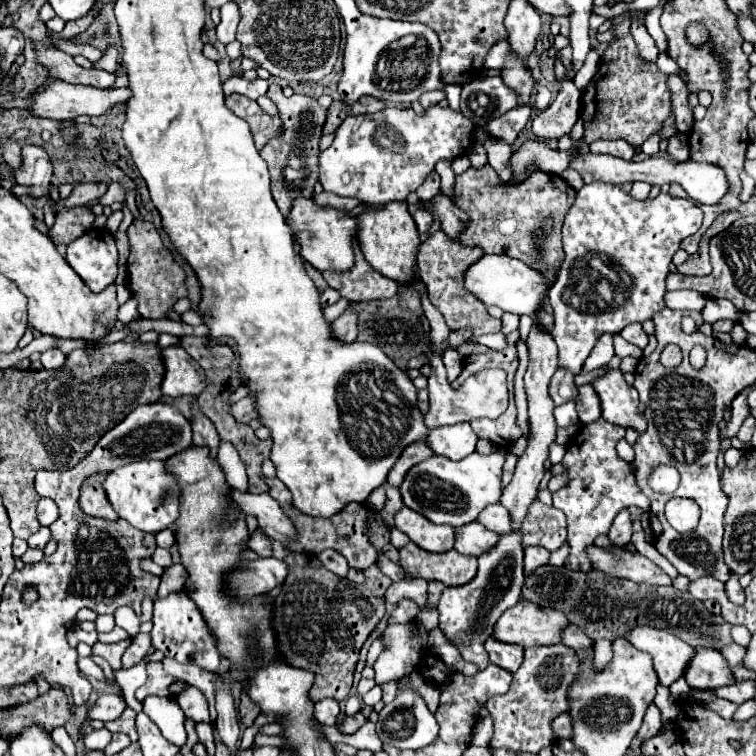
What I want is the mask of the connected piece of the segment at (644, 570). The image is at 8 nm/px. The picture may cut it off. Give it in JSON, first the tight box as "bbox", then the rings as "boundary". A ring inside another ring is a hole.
{"bbox":[587,547,669,585],"boundary":[[[591,547],[591,551],[587,553],[591,555],[593,567],[603,571],[605,575],[615,575],[647,585],[669,585],[669,575],[639,553],[629,553],[621,549],[605,551],[599,547]]]}

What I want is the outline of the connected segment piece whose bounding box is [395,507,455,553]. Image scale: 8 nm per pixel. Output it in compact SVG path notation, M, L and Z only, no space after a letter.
M403 507L395 515L395 527L409 535L409 539L419 545L421 549L429 553L445 553L453 549L455 543L455 531L447 525L435 525L423 515L411 511L409 507Z

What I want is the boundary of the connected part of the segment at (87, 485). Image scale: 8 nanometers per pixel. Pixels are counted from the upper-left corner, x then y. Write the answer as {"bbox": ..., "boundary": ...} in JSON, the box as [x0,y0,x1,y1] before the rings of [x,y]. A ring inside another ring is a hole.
{"bbox":[79,473,119,521],"boundary":[[[97,473],[97,475],[91,475],[89,479],[85,479],[81,493],[79,493],[79,507],[89,517],[101,517],[101,519],[115,521],[119,517],[109,507],[111,503],[107,503],[107,497],[103,495],[103,487],[101,487],[103,479],[105,479],[103,473]]]}

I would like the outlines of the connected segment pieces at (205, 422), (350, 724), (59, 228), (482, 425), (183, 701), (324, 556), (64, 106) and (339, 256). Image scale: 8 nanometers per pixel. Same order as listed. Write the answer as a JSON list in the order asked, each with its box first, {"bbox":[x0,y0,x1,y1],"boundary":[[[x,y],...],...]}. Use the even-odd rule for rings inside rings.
[{"bbox":[193,403,219,457],"boundary":[[[197,403],[193,405],[193,445],[195,447],[209,447],[211,457],[217,457],[217,447],[219,447],[219,435],[215,431],[215,425],[199,411]]]},{"bbox":[337,713,367,735],"boundary":[[[355,713],[355,715],[351,715],[351,717],[345,715],[343,723],[337,725],[337,729],[339,729],[341,733],[345,733],[345,735],[351,735],[351,733],[355,733],[365,721],[367,721],[367,719],[363,717],[363,713]]]},{"bbox":[49,207,95,245],"boundary":[[[87,207],[59,211],[53,227],[49,227],[49,239],[55,245],[69,245],[73,239],[89,231],[93,227],[93,221],[95,221],[95,215]]]},{"bbox":[471,397,523,447],"boundary":[[[513,397],[509,401],[509,409],[499,419],[479,419],[471,423],[471,427],[479,439],[487,439],[497,447],[507,447],[523,435],[523,431],[517,425],[517,407]]]},{"bbox":[177,687,211,723],"boundary":[[[187,687],[187,691],[183,691],[179,697],[177,697],[177,703],[179,707],[183,709],[183,713],[193,719],[193,721],[205,721],[205,723],[211,723],[209,719],[209,709],[207,709],[207,699],[205,695],[195,689],[195,687]]]},{"bbox":[317,549,349,579],"boundary":[[[327,549],[327,551],[319,553],[317,557],[319,557],[319,561],[323,563],[323,567],[327,567],[329,571],[333,571],[333,573],[335,573],[335,575],[339,575],[341,579],[345,579],[345,577],[347,577],[349,565],[347,565],[347,561],[343,559],[343,555],[339,555],[337,551]]]},{"bbox":[27,81,131,121],"boundary":[[[53,81],[41,93],[33,95],[31,105],[27,107],[27,111],[33,117],[71,121],[71,119],[75,119],[79,115],[89,115],[89,117],[103,115],[111,107],[123,105],[129,99],[129,95],[131,95],[129,87],[121,87],[121,89],[95,89],[95,87],[83,87],[83,85],[71,85],[71,83],[63,83],[63,81]]]},{"bbox":[285,197,359,271],"boundary":[[[297,197],[291,207],[291,215],[285,219],[291,229],[293,239],[301,247],[301,257],[311,263],[317,271],[349,271],[355,263],[353,255],[353,239],[357,239],[359,223],[347,211],[321,207],[309,197]]]}]

